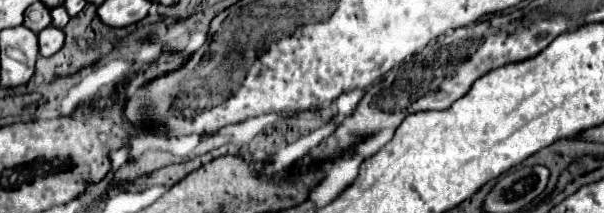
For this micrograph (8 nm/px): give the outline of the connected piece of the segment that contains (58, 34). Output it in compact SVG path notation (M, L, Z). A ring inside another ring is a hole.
M47 27L41 33L37 33L37 37L39 37L39 53L43 57L55 55L63 47L63 39L65 39L63 31L57 27Z

